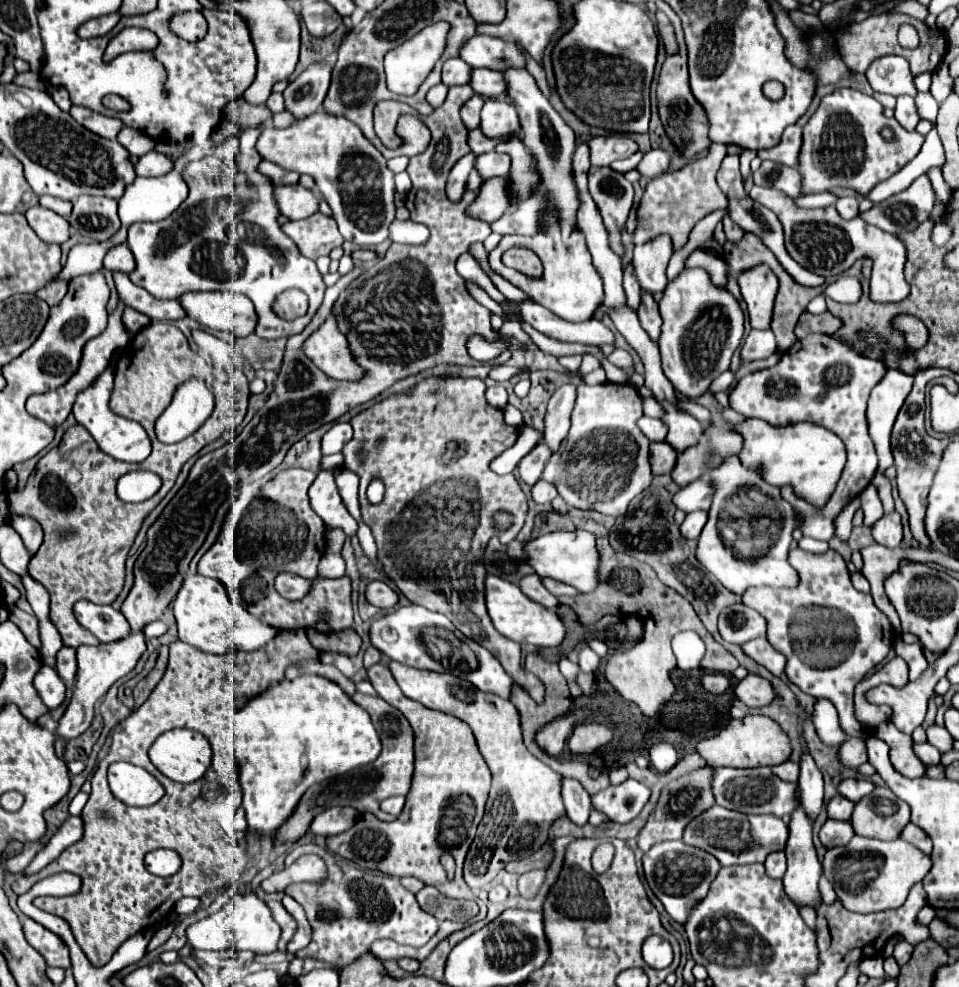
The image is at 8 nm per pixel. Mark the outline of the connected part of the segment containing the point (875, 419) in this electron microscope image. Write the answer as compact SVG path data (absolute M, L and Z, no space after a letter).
M887 369L885 379L873 387L869 405L867 405L867 421L869 421L869 435L875 443L877 457L879 458L878 470L885 473L887 467L893 465L891 455L891 427L895 423L895 417L907 399L909 391L913 387L913 375L905 375L897 369Z

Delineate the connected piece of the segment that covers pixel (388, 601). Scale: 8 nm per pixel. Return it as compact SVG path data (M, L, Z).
M371 581L367 585L365 597L367 597L367 601L373 601L373 605L379 609L389 609L389 607L397 605L397 593L383 581Z

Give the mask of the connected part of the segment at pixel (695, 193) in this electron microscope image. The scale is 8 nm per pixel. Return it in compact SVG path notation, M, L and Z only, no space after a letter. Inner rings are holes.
M713 143L705 157L691 161L681 171L663 173L659 177L651 179L647 183L647 189L637 207L637 229L633 235L633 245L647 243L649 239L655 239L657 235L667 233L667 235L671 235L673 249L681 249L681 247L685 247L685 243L689 239L689 231L699 221L699 215L707 215L715 209L727 207L727 197L721 193L721 189L715 183L715 173L725 155L727 155L725 145ZM675 211L683 211L683 213L675 213Z

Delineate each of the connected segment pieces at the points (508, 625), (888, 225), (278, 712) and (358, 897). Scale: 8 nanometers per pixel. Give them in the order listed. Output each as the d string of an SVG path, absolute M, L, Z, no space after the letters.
M487 575L485 579L485 601L489 617L495 629L515 643L529 643L539 647L557 647L563 641L565 627L555 611L527 599L515 583L509 583L497 575Z
M921 175L905 191L881 201L881 203L875 203L869 211L861 213L861 219L869 225L879 227L881 231L891 231L891 235L901 235L901 233L915 231L917 225L927 221L931 209L933 209L933 187L931 187L927 175Z
M301 675L293 681L283 679L281 683L267 687L265 693L249 699L249 703L237 709L229 719L229 741L233 745L233 757L239 763L239 783L243 792L241 805L249 829L261 837L271 837L275 829L287 821L307 787L337 773L347 773L373 763L381 753L381 741L369 713L355 705L337 683L317 675Z
M315 849L327 865L327 879L321 883L291 883L285 895L291 895L307 913L313 929L311 943L297 951L297 957L311 957L335 967L353 963L361 953L369 951L375 939L393 939L401 945L421 947L437 931L439 921L423 911L411 891L397 877L365 871L351 861L335 857L327 849Z

